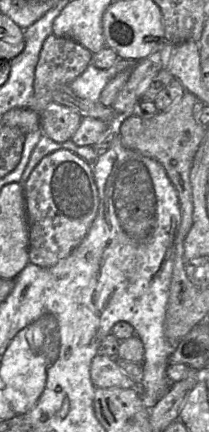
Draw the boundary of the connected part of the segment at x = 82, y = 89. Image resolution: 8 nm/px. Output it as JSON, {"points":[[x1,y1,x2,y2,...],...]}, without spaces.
{"points":[[118,58,108,69,100,69,90,63,69,86,78,97,93,103,100,103,101,93,107,83,119,72,133,69,137,62]]}

